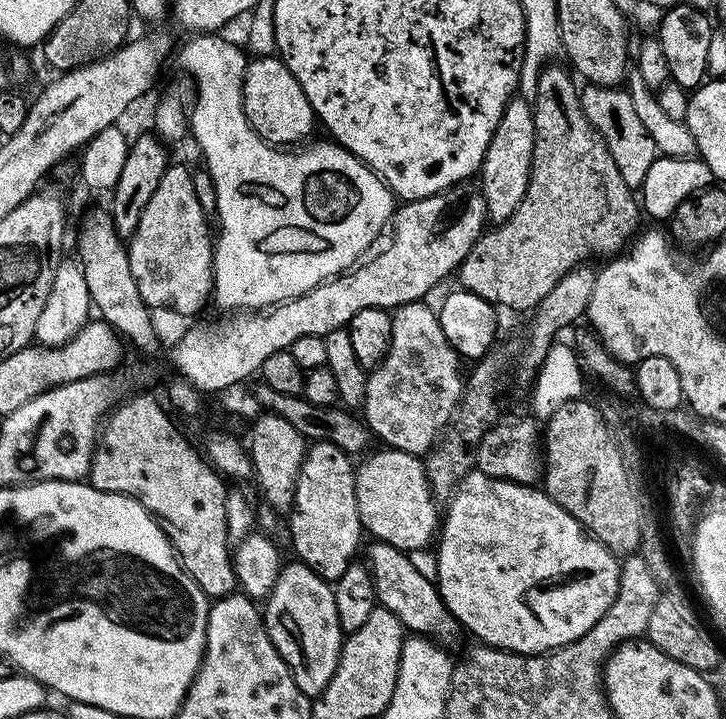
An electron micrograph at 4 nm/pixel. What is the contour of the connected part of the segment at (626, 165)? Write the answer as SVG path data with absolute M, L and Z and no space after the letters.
M585 83L580 88L580 101L582 110L586 110L586 118L602 134L606 146L610 150L610 158L614 158L614 166L618 166L618 174L622 174L622 182L633 190L638 190L642 182L646 182L646 173L650 166L654 166L657 158L657 150L654 146L654 138L646 134L646 126L638 118L634 111L634 102L630 102L630 94L620 86L607 88L601 84Z

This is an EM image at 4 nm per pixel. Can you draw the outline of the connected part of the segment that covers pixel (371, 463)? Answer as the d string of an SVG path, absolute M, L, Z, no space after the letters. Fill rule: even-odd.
M385 447L384 452L376 452L369 460L359 461L356 473L356 501L358 502L358 518L360 527L372 538L386 542L395 548L401 548L403 552L413 552L419 548L428 548L433 543L438 532L438 525L442 516L436 513L437 497L432 495L432 487L428 485L428 479L424 473L423 459L414 454L406 454L397 448Z

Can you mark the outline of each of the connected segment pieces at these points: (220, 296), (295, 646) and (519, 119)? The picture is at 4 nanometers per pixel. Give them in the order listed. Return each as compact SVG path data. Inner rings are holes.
M244 93L232 96L232 108L224 108L224 116L220 116L220 112L216 112L216 108L200 108L200 112L204 112L204 116L190 116L190 136L191 139L196 139L197 146L204 151L204 160L208 163L205 164L206 170L214 178L214 190L216 191L214 216L215 219L220 219L220 233L215 233L214 236L212 290L214 304L216 300L218 307L228 308L224 310L264 310L269 306L298 298L309 292L314 286L321 284L322 281L331 280L332 277L339 276L341 272L349 271L369 251L367 248L379 238L380 231L383 228L385 231L389 227L394 215L394 197L388 189L388 185L368 165L363 164L353 152L347 152L341 144L335 142L327 142L328 144L309 143L304 146L309 146L309 148L285 150L283 147L266 143L248 124L248 119L244 113Z
M299 562L285 563L278 574L278 582L274 582L274 590L270 590L268 599L263 601L262 615L264 625L270 634L270 642L282 654L298 690L310 698L321 696L334 678L334 670L338 666L340 647L346 639L346 633L341 630L338 622L338 606L334 606L333 585L323 580L317 572L310 570L310 566Z
M513 98L506 110L502 110L502 118L498 118L494 138L490 138L490 146L486 146L486 154L482 158L478 173L478 185L484 196L486 216L493 225L510 218L510 214L518 210L518 202L526 198L533 158L534 114L531 103L523 98Z

